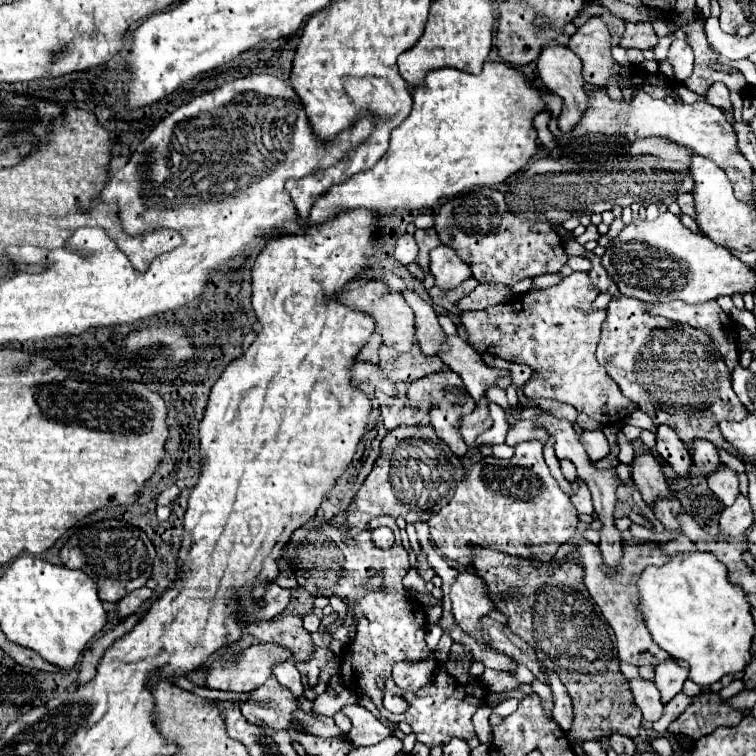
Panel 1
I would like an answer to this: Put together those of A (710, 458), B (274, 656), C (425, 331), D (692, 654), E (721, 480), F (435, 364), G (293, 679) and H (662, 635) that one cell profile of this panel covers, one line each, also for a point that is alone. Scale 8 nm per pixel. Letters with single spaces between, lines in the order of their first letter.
A
B
C
D H
E
F
G

